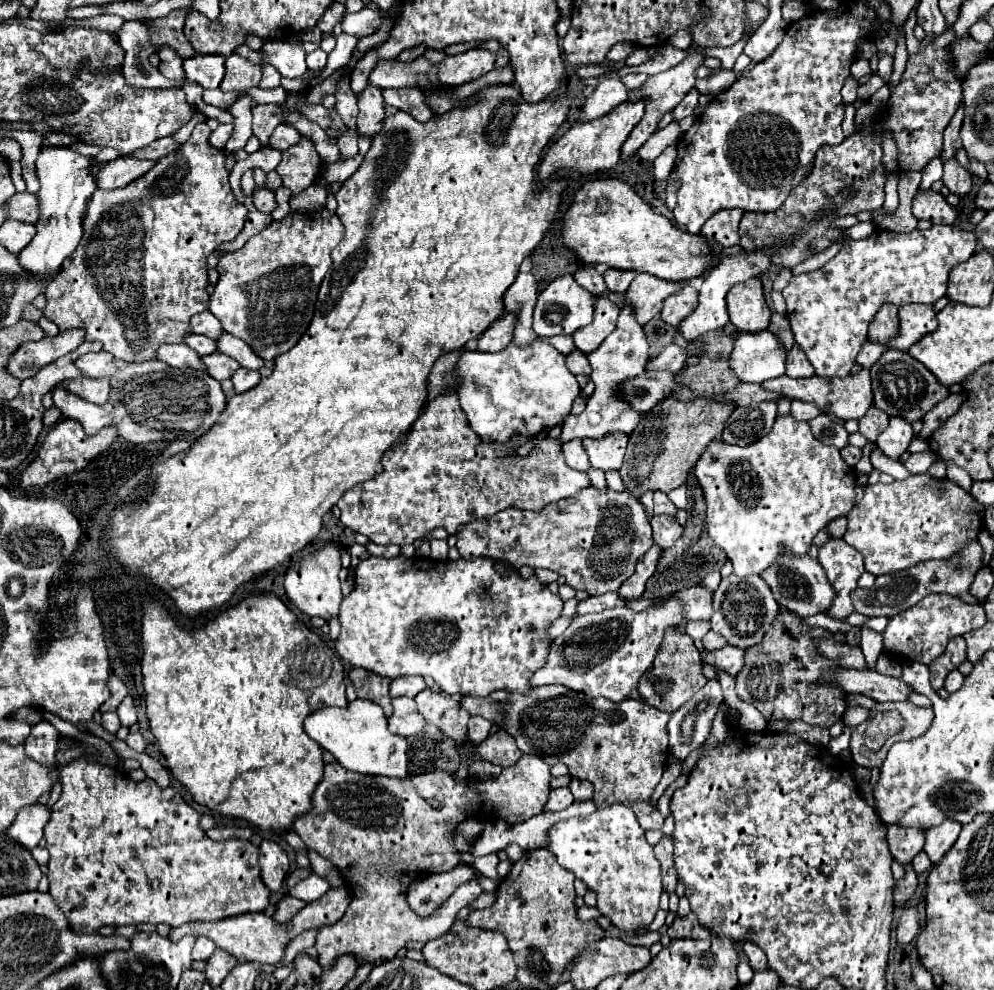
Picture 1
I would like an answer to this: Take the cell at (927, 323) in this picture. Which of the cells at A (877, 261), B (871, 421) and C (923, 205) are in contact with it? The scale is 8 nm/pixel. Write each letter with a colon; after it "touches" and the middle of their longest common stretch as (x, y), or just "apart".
A: touches (916, 302)
B: apart
C: apart

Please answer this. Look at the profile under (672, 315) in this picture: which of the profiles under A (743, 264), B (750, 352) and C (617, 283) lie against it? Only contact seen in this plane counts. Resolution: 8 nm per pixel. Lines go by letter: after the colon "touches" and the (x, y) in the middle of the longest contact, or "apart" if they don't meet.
A: touches (692, 311)
B: apart
C: apart

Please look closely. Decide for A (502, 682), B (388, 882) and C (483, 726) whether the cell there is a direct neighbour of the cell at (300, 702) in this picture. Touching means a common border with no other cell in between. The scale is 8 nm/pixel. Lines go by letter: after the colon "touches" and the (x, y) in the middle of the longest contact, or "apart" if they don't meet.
A: touches (339, 657)
B: touches (311, 798)
C: apart

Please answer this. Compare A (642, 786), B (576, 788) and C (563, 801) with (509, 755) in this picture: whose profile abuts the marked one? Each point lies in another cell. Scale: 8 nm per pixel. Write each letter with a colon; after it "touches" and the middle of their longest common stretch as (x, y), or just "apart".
A: touches (513, 739)
B: apart
C: apart

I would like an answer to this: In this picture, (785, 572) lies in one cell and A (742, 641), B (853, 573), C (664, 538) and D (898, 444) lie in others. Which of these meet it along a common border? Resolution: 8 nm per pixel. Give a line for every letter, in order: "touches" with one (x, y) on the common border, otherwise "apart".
A: touches (770, 588)
B: touches (829, 583)
C: apart
D: apart

